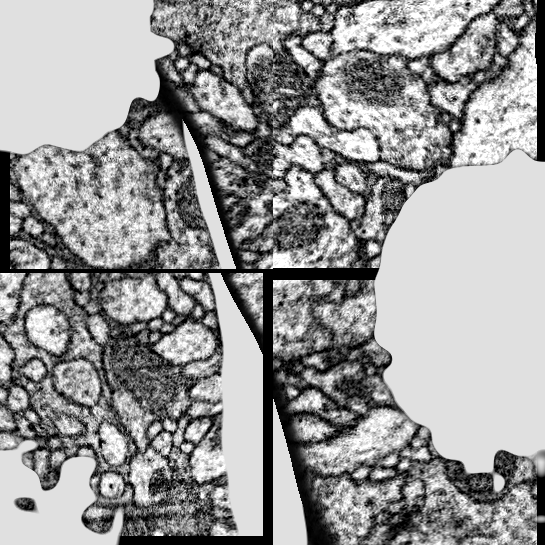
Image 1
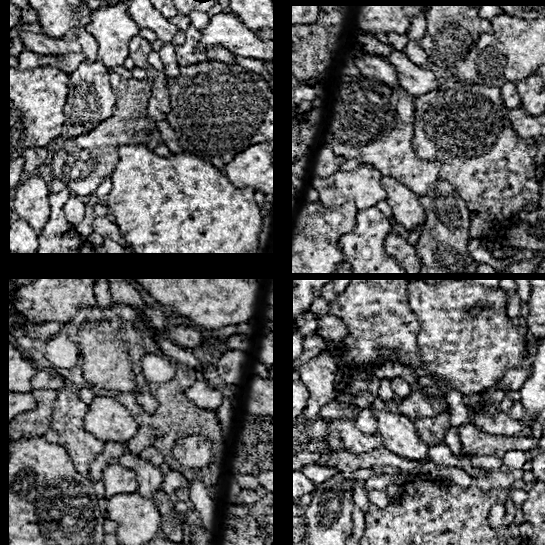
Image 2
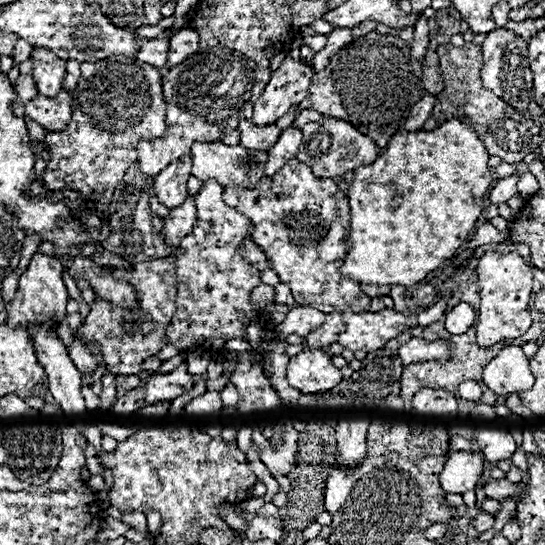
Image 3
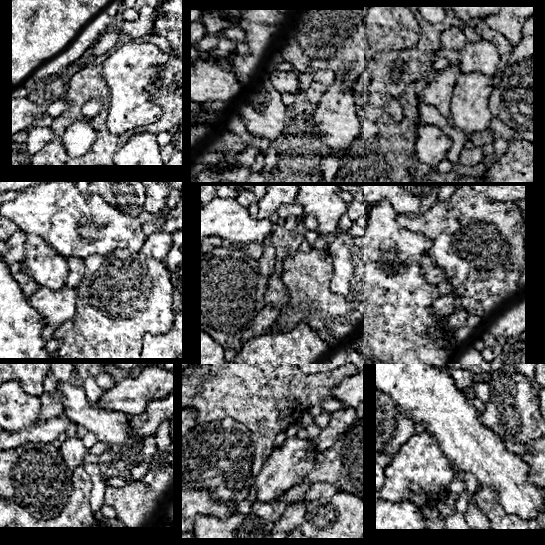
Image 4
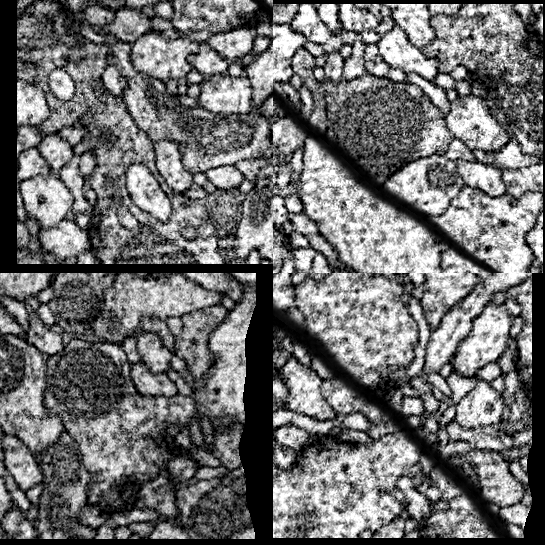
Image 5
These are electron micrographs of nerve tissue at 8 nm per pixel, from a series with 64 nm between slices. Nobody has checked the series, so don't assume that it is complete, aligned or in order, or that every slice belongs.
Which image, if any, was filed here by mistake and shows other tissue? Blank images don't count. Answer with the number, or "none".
none

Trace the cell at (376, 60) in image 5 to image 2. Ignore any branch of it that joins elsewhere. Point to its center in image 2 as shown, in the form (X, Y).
(218, 54)

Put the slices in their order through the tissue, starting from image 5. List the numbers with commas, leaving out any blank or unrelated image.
5, 2, 3, 4, 1

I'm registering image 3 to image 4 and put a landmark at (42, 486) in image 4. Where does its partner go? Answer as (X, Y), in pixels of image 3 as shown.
(32, 447)

